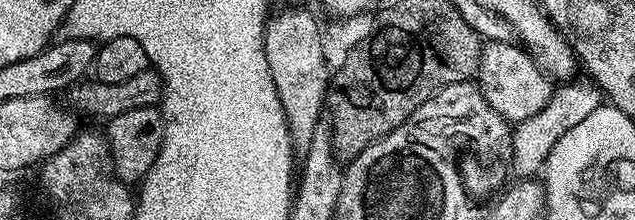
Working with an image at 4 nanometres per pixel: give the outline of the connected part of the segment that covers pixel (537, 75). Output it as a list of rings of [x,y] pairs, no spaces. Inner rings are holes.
[[[515,41],[511,42],[488,42],[480,51],[480,67],[478,69],[478,85],[486,104],[498,112],[509,124],[524,122],[530,116],[542,112],[550,100],[554,89],[553,79],[541,70],[540,66],[528,53],[527,49],[521,48]]]

